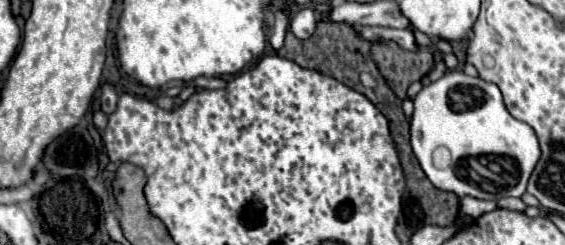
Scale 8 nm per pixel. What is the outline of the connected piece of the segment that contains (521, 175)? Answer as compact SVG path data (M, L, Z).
M448 70L442 78L438 78L436 82L432 82L428 86L424 86L418 92L418 96L414 98L414 114L412 114L412 120L410 120L410 144L412 144L412 150L414 150L422 170L430 178L430 182L436 188L454 192L460 198L462 196L474 196L474 198L482 198L482 200L500 200L500 198L504 198L504 194L486 194L486 190L482 188L484 178L472 170L470 162L468 162L470 158L488 156L488 154L512 158L514 160L514 178L516 178L516 182L510 186L510 190L506 190L506 196L516 196L516 198L520 198L526 192L528 178L530 178L532 170L536 168L536 164L540 160L540 142L536 140L536 132L532 132L532 126L516 120L506 110L500 88L492 82L482 80L482 78L466 76L460 70Z

